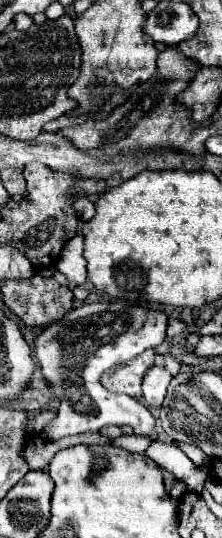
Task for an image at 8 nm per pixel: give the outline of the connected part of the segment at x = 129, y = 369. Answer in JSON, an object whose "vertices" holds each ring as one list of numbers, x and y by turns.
{"vertices":[[149,348,141,352,137,358,133,358,131,362,127,362,125,366,117,368,113,374,105,372,101,376,101,384,109,392,121,392,133,398,141,398,141,380,143,380,145,370,153,364,153,360,155,360,155,350]]}

